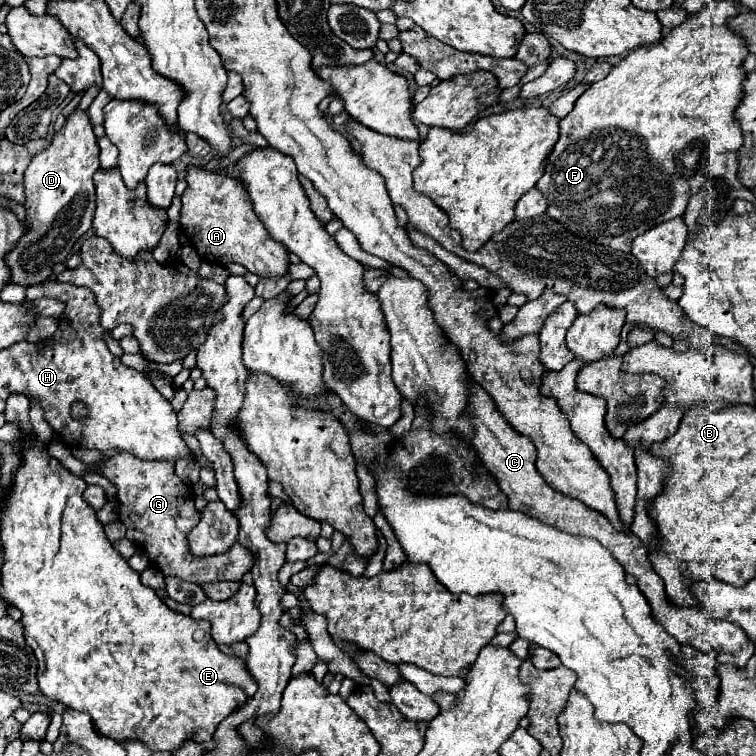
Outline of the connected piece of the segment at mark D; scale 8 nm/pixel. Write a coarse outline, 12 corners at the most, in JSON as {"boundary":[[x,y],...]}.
{"boundary":[[75,110],[25,170],[9,282],[33,286],[91,228],[99,146]]}

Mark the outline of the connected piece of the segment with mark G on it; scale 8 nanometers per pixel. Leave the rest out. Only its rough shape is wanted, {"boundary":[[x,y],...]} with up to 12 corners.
{"boundary":[[103,456],[119,520],[165,576],[241,582],[235,542],[197,558],[195,496],[171,460]]}

